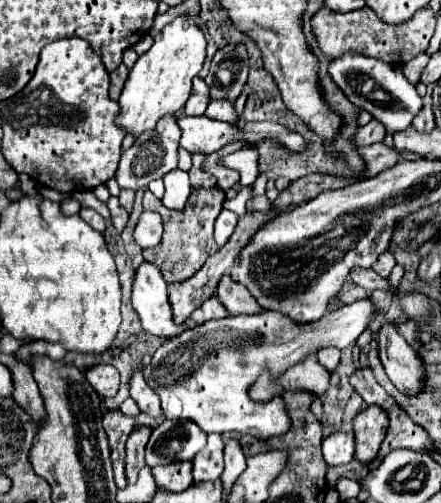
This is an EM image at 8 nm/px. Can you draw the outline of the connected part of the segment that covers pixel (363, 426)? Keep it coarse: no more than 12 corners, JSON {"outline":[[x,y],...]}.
{"outline":[[367,406],[353,420],[355,458],[377,456],[389,430],[381,406]]}

